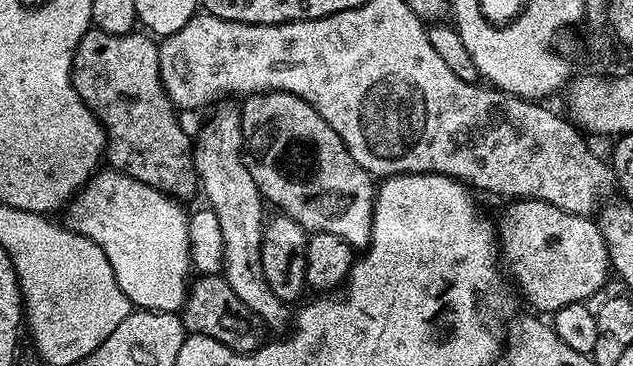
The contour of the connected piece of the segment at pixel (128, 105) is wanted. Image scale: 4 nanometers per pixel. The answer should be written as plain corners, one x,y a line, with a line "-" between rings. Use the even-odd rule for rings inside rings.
92,27
78,43
72,60
72,86
100,120
106,134
106,161
111,168
130,174
150,187
160,189
169,197
185,199
197,196
198,176
192,163
193,138
176,118
177,106
168,98
160,81
160,46
147,32
133,31
126,35
106,35
106,31

